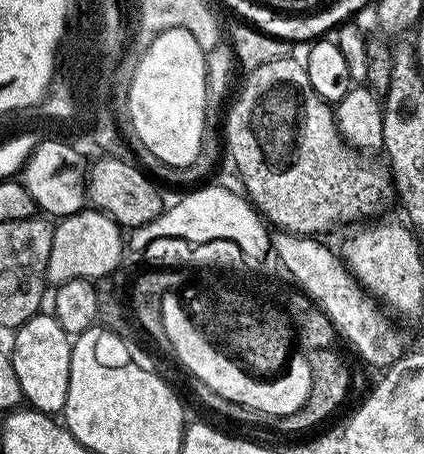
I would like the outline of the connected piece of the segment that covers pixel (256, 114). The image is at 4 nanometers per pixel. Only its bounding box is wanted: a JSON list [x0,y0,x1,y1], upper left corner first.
[225,56,389,236]

